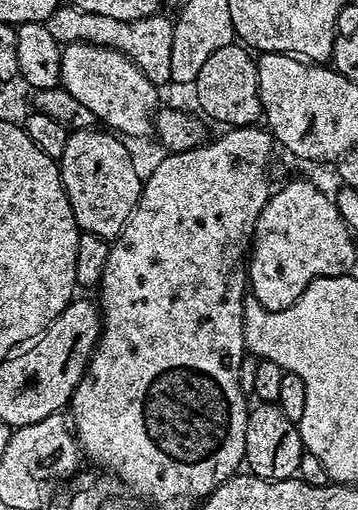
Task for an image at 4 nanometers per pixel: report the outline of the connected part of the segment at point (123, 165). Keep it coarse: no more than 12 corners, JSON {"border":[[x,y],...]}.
{"border":[[70,132],[59,161],[78,229],[116,238],[143,176],[120,135]]}

